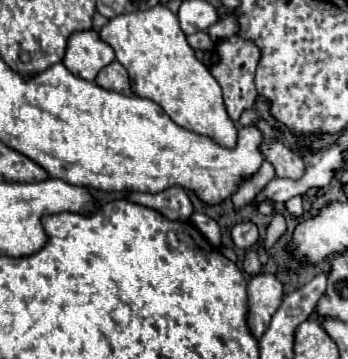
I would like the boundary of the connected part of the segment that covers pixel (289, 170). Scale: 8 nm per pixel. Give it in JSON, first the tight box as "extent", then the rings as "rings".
{"extent":[258,122,306,178],"rings":[[[258,122],[258,128],[264,132],[262,154],[276,168],[276,176],[282,176],[282,178],[302,178],[302,174],[306,172],[304,160],[296,152],[292,152],[288,146],[284,146],[282,142],[276,142],[272,126],[268,122]]]}

